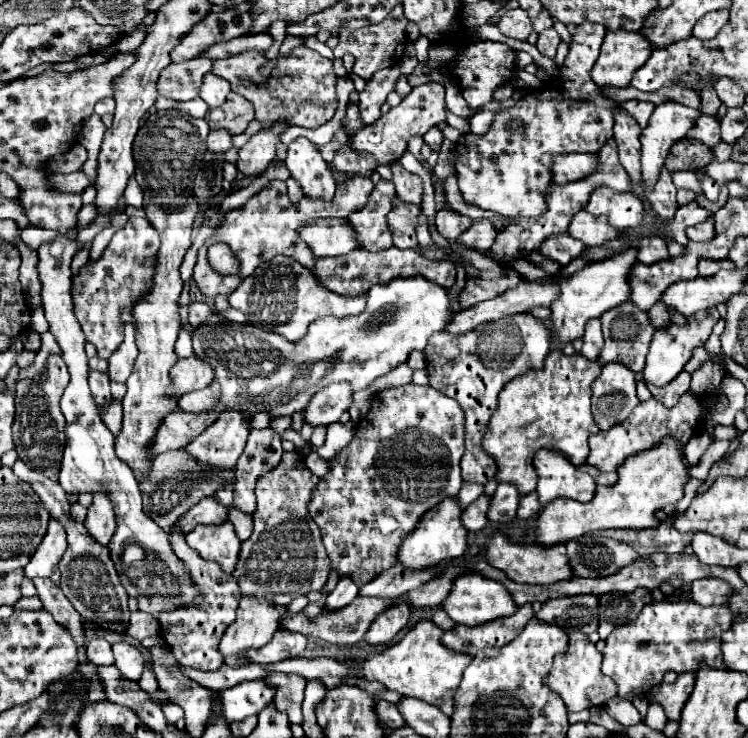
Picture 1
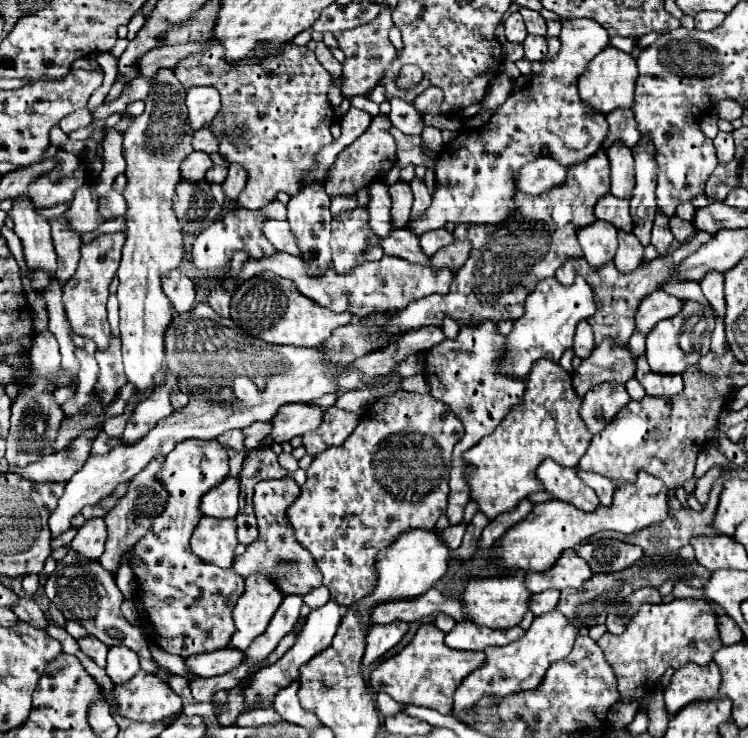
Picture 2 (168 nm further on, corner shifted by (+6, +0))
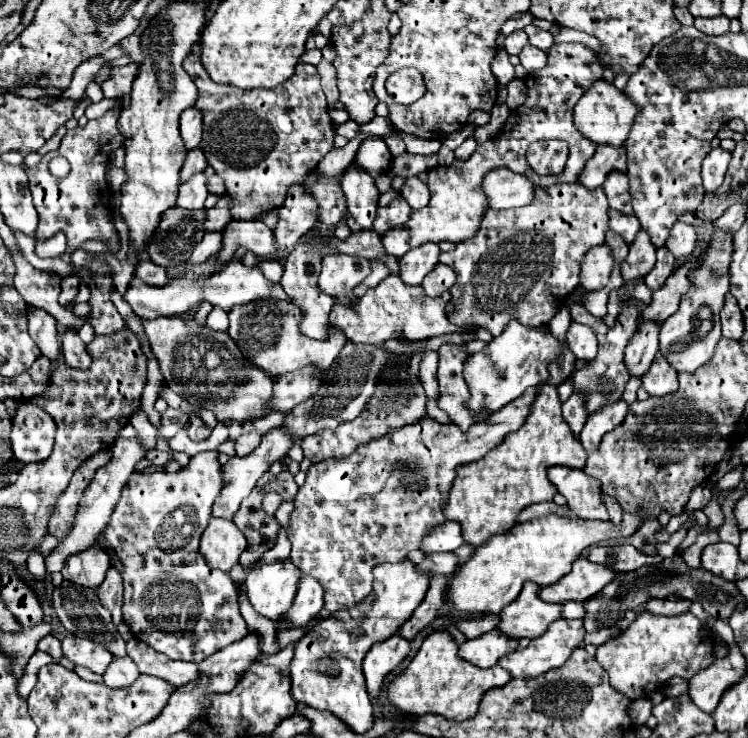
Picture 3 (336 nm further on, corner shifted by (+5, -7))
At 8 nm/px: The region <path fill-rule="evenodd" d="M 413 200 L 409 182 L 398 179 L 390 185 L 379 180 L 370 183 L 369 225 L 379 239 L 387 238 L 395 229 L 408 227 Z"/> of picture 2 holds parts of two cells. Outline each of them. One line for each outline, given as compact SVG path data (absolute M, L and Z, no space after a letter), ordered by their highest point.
M396 180L388 185L388 192L392 201L392 218L396 229L406 228L409 225L410 212L414 200L409 182Z
M383 181L370 183L370 200L368 203L369 225L379 239L390 236L395 227L392 218L392 201L388 185Z

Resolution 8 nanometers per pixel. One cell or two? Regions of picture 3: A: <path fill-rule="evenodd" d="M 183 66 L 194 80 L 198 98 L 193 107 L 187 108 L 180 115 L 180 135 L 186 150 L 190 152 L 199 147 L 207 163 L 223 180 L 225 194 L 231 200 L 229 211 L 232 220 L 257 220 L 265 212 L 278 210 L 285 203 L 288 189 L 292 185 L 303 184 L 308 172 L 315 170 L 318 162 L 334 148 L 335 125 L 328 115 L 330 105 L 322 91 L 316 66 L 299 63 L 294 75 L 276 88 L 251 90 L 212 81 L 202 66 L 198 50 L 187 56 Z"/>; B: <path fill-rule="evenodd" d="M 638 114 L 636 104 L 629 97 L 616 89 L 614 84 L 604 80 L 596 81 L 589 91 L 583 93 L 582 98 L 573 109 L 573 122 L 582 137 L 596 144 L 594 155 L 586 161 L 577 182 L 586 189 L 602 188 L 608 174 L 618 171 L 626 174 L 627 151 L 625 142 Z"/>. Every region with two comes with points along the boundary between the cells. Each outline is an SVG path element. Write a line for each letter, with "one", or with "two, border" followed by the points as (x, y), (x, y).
A: two, border (193, 107), (201, 113), (202, 131), (199, 146)
B: two, border (596, 145), (610, 145), (624, 146)

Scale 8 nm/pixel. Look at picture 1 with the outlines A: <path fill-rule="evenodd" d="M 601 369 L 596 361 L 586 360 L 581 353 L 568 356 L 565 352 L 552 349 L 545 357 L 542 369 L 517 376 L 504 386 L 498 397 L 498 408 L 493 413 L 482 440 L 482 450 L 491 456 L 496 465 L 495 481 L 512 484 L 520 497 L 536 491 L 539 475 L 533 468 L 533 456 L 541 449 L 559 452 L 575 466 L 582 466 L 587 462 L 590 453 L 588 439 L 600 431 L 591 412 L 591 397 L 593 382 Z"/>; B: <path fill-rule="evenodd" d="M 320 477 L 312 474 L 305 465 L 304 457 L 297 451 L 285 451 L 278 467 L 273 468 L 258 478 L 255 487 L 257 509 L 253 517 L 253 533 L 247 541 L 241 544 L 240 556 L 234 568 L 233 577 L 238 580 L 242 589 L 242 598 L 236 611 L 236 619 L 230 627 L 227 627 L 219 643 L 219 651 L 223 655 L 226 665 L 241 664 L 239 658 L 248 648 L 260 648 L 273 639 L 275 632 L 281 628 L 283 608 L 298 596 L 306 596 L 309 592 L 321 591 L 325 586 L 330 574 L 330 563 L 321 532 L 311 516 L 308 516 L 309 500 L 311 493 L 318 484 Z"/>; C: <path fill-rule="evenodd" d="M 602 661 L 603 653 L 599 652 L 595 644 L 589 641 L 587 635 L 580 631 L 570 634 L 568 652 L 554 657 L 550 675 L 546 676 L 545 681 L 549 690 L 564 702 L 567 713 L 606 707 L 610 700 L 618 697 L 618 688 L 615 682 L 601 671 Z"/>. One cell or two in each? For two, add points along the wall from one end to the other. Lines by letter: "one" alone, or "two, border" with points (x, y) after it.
A: one
B: two, border (243, 594), (263, 596), (266, 599), (270, 599), (281, 609)
C: one

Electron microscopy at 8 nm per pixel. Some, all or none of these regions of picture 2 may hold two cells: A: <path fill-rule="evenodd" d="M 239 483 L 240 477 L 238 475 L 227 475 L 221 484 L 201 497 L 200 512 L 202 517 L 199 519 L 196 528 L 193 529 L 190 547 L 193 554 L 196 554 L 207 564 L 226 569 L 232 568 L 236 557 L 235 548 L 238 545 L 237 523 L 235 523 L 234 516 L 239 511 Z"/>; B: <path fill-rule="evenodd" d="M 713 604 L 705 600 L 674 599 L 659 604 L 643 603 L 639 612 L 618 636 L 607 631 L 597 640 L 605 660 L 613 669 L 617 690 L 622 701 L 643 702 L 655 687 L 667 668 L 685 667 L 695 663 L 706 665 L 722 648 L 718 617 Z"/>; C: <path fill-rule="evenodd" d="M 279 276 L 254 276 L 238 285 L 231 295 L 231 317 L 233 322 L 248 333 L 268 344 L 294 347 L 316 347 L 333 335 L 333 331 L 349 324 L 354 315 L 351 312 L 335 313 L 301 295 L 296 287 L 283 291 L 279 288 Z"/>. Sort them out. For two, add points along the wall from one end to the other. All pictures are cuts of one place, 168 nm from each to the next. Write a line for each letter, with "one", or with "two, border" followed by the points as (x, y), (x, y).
A: two, border (202, 516), (208, 515), (214, 518), (231, 517), (233, 519)
B: one
C: one

